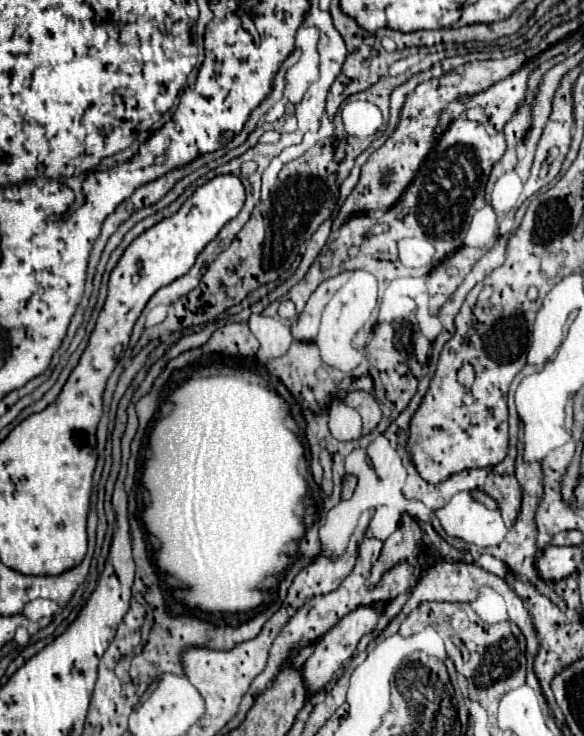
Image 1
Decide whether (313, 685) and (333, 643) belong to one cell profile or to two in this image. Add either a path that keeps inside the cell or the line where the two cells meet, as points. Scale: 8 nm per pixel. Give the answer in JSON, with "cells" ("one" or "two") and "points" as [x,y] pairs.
{"cells":"one","points":[[317,682]]}

